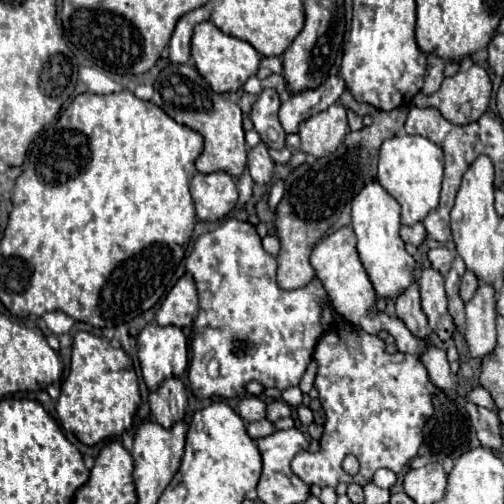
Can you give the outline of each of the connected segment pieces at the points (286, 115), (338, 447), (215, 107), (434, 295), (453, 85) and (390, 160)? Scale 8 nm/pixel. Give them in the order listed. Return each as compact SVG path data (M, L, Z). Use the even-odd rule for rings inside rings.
M333 76L327 82L323 82L317 90L307 90L299 94L291 94L287 102L279 108L279 122L287 134L297 134L299 124L323 110L327 110L331 104L339 100L339 96L345 92L343 78Z
M333 324L325 336L319 340L319 346L315 350L315 362L317 362L317 374L315 374L315 388L319 390L321 408L325 410L325 424L323 424L323 436L319 440L321 450L317 454L297 454L291 462L293 472L311 484L317 486L337 486L339 482L355 482L355 484L367 484L373 474L379 468L389 468L395 474L399 474L403 468L407 468L409 460L413 460L419 452L419 446L423 444L423 426L433 416L433 402L431 392L427 388L427 370L425 366L411 354L389 354L385 350L385 342L379 336L363 332L359 326L353 330L345 330L343 324ZM347 454L357 456L361 470L357 476L349 476L343 472L341 462Z
M193 62L187 64L169 64L165 66L155 80L153 102L163 108L171 118L179 124L185 124L205 138L205 148L201 156L195 160L195 166L203 174L211 174L217 170L225 170L231 176L241 176L247 166L247 150L245 150L245 132L241 124L241 108L237 102L227 98L227 94L217 94L205 82L205 78L197 72Z
M425 268L417 282L419 282L419 290L421 290L421 308L429 320L429 328L441 340L449 340L455 332L455 324L447 312L443 276L435 268Z
M473 64L471 68L459 70L455 76L445 78L443 84L441 84L441 88L435 94L425 96L423 92L419 92L413 98L413 104L417 108L431 108L433 106L433 108L437 108L453 124L471 124L471 122L479 120L479 116L487 110L489 96L491 96L491 80L489 80L487 72L479 64Z
M399 134L383 142L379 152L379 174L381 186L401 204L401 224L411 226L421 222L439 204L439 190L443 180L443 150L429 138Z

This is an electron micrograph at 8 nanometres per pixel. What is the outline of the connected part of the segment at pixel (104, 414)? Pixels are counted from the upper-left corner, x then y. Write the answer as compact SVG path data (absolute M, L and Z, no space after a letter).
M87 332L75 334L71 356L71 372L61 386L61 396L57 400L57 414L63 430L75 434L89 446L121 436L121 432L131 428L133 416L141 402L131 358L121 348L111 346L107 338Z

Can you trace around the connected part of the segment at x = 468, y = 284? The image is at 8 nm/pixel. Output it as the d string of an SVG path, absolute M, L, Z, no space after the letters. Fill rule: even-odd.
M465 272L465 276L461 278L461 286L459 286L459 296L461 296L461 300L463 300L463 302L469 302L469 300L473 298L477 286L479 286L477 278L475 278L471 272Z

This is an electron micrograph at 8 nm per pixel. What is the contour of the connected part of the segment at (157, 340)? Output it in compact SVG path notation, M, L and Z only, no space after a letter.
M147 324L137 338L137 358L149 390L169 376L181 376L187 368L187 338L177 326Z

